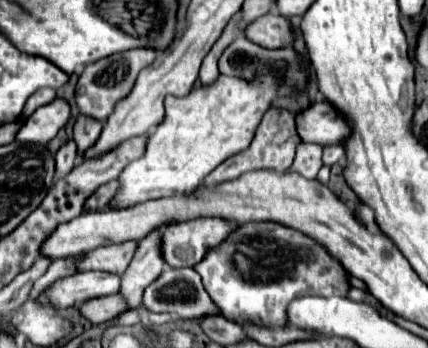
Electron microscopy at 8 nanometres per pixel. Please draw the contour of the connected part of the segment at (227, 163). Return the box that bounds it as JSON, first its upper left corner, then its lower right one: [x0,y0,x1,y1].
[204,108,300,184]

